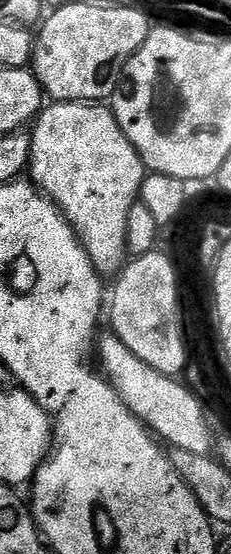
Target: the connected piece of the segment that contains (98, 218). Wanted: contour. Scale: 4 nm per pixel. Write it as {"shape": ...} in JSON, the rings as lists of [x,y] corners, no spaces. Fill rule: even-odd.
{"shape":[[[59,102],[46,105],[31,126],[31,152],[28,173],[32,181],[51,198],[77,233],[81,247],[87,252],[91,264],[102,276],[116,275],[127,262],[127,216],[141,196],[147,171],[145,161],[127,140],[123,128],[115,120],[112,109],[105,104],[91,102]]]}

